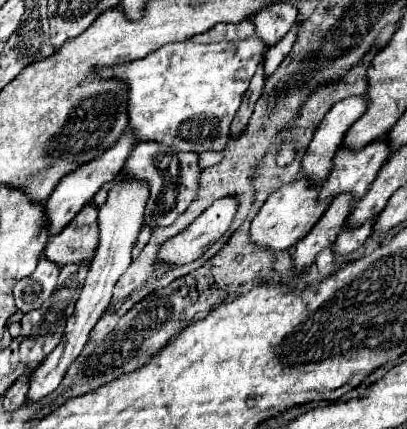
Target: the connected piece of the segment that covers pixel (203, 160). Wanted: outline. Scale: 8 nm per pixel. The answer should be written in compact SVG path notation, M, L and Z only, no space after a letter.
M206 151L199 155L199 163L202 171L219 163L224 156L224 151Z

